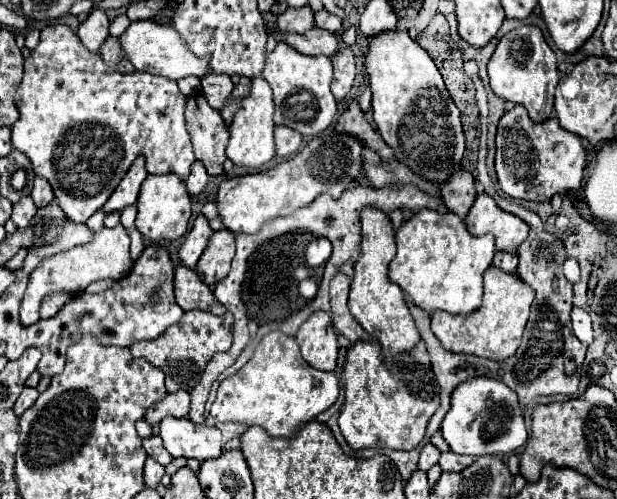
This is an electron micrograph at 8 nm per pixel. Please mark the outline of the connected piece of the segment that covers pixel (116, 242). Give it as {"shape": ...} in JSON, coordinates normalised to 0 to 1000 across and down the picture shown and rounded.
{"shape":[[[190,451],[183,459],[154,463],[144,487],[115,495],[115,499],[92,507],[92,511],[83,511],[83,515],[73,515],[53,539],[53,547],[47,555],[47,571],[41,579],[34,619],[31,619],[34,651],[53,651],[63,643],[63,615],[66,615],[66,603],[76,587],[86,587],[86,583],[112,583],[112,587],[138,583],[144,567],[160,563],[160,559],[193,563],[212,543],[212,535],[216,535],[216,523],[209,515],[209,471],[206,471],[199,451]]]}

